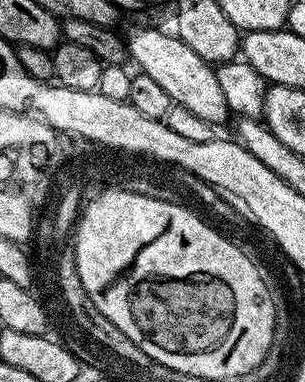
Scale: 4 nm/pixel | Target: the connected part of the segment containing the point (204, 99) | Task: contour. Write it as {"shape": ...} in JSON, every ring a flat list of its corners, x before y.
{"shape":[[141,27,138,31,133,31,127,35,127,55,130,60,134,59,138,63,140,74,152,77,163,90,166,91,167,97,173,99,174,104,183,109,191,109,203,121,214,125,220,125,225,118,230,118,231,112,227,105,227,97,223,97,223,89,219,89,219,77,216,70,199,53,191,50,182,39,177,38,176,34,160,31,157,27]]}

